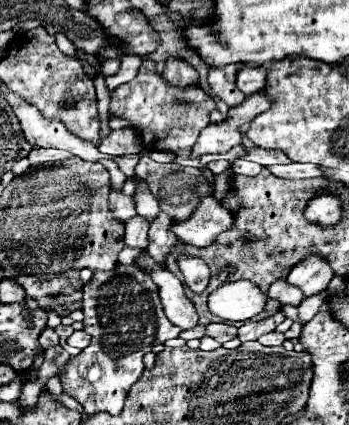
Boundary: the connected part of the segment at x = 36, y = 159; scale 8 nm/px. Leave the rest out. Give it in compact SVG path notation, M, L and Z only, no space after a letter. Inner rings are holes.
M32 149L28 155L32 166L41 166L46 161L62 161L62 159L68 159L68 157L70 157L70 153L56 151L56 149Z

